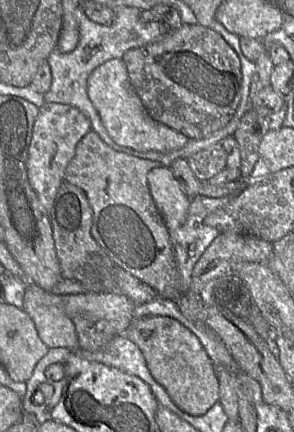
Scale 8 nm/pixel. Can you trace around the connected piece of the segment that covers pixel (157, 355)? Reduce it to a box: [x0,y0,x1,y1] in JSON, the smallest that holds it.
[123,316,219,415]

